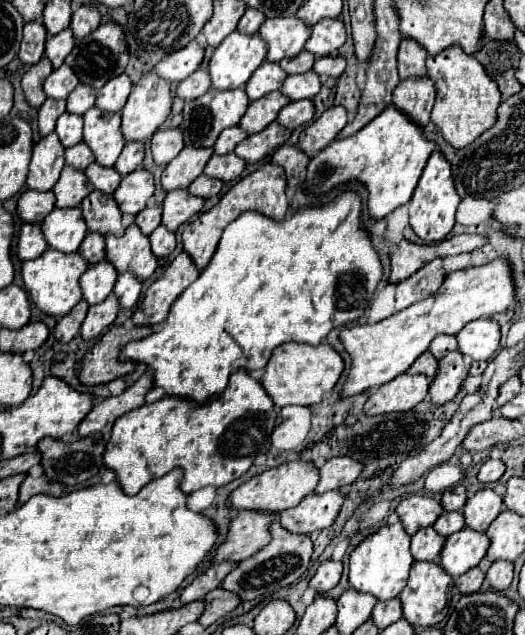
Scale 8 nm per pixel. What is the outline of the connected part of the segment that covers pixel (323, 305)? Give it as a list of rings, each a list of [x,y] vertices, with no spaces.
[[[348,189],[348,191],[340,191],[336,195],[334,201],[330,203],[322,203],[322,205],[310,205],[310,207],[302,207],[298,209],[290,219],[284,219],[284,221],[272,221],[270,217],[264,217],[262,213],[256,213],[256,211],[246,211],[242,213],[238,219],[234,219],[222,233],[222,239],[218,243],[218,249],[214,253],[214,257],[210,259],[210,263],[202,269],[198,281],[190,283],[184,293],[174,301],[170,313],[168,313],[168,319],[166,323],[156,329],[152,335],[148,335],[146,339],[140,339],[140,341],[132,341],[128,343],[122,353],[120,353],[120,359],[122,361],[138,361],[138,363],[146,363],[148,367],[154,369],[154,385],[160,385],[166,389],[168,395],[182,395],[182,397],[188,397],[188,399],[194,399],[194,401],[206,401],[208,397],[212,395],[220,395],[226,385],[228,385],[228,377],[230,373],[234,373],[236,369],[260,369],[260,367],[266,367],[272,351],[282,345],[282,343],[288,343],[288,341],[296,341],[296,343],[306,343],[306,345],[320,345],[326,335],[336,329],[336,327],[342,327],[342,325],[348,325],[356,319],[360,319],[364,315],[364,311],[368,309],[374,293],[376,293],[376,287],[382,279],[382,259],[380,259],[380,253],[376,251],[374,243],[372,243],[372,237],[370,233],[362,227],[360,223],[360,215],[362,215],[362,199],[356,191]]]

